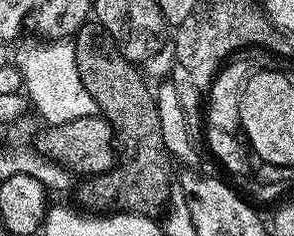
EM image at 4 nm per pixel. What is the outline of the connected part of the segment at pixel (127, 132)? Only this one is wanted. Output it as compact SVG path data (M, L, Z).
M97 22L84 23L72 41L76 68L82 75L84 87L95 99L99 113L113 126L120 145L113 168L81 181L77 203L82 206L103 204L106 210L115 208L120 212L138 212L141 216L157 217L162 199L171 195L172 157L164 146L164 134L160 134L160 110L155 93L138 73L139 65L120 54L112 34L108 34L104 26Z

